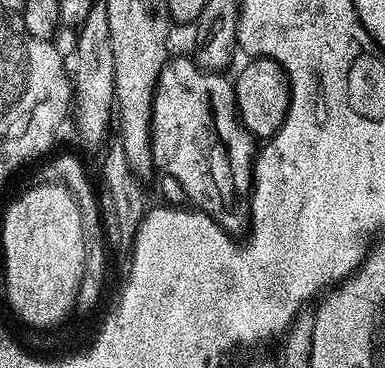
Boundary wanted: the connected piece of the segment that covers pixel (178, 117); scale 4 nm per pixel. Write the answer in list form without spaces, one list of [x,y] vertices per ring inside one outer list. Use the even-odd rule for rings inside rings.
[[[191,56],[174,58],[164,62],[155,84],[155,107],[151,110],[152,163],[178,180],[192,207],[209,214],[228,234],[239,236],[252,221],[256,139],[239,120],[235,88],[226,73],[202,70]]]

